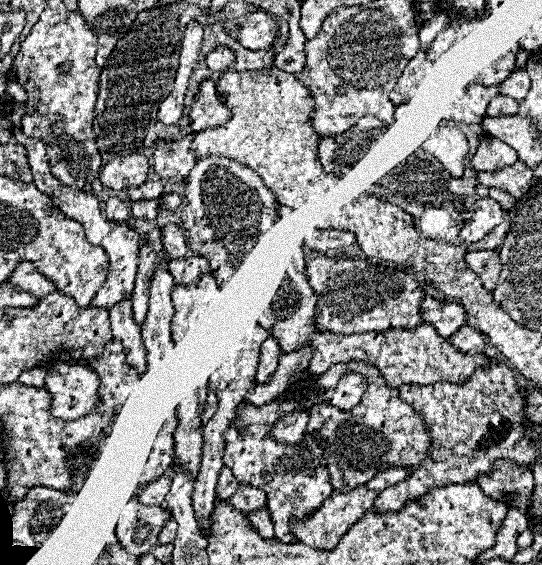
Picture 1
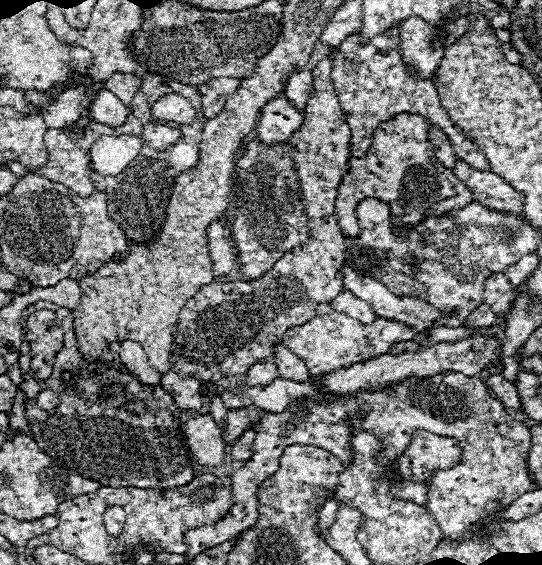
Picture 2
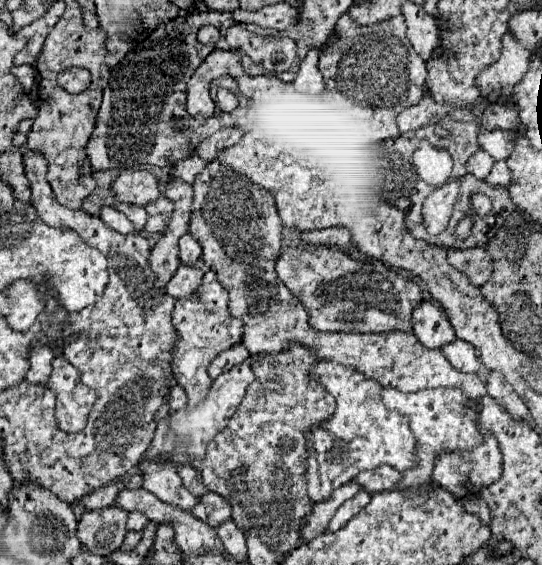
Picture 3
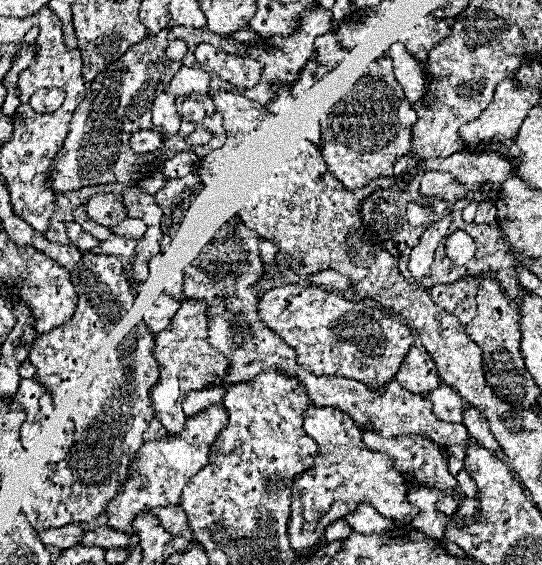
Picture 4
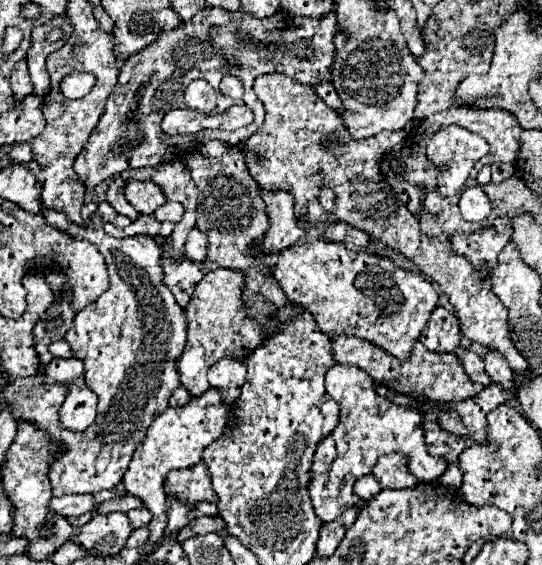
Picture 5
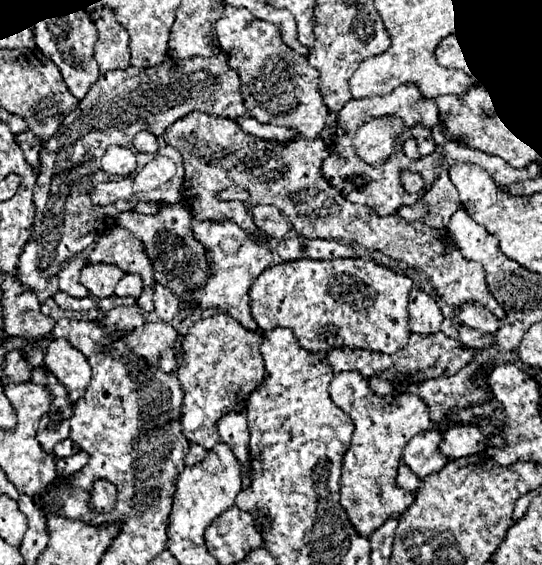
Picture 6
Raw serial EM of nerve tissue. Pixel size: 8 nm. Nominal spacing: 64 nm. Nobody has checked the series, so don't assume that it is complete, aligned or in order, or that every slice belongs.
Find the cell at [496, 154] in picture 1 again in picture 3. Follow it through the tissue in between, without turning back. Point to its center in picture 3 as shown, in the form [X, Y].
[480, 165]

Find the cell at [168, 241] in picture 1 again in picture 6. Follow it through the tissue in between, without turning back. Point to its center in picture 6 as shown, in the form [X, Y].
[167, 305]

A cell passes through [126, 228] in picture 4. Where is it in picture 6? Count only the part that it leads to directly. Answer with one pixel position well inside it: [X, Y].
[130, 285]

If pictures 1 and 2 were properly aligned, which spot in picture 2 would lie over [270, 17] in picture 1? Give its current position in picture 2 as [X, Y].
[26, 327]

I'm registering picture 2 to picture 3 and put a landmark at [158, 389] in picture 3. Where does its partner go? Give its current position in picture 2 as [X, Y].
[399, 370]

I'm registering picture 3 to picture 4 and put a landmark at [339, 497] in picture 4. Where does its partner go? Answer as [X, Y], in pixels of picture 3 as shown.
[360, 454]

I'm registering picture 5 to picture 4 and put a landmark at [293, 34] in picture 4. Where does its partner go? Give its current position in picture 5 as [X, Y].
[319, 8]

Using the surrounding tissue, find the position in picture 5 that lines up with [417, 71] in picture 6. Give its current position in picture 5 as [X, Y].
[513, 103]

